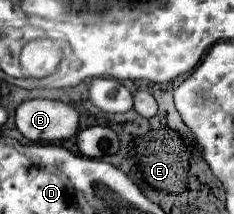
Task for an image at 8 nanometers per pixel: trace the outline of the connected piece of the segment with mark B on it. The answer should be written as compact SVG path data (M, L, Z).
M28 100L16 110L16 128L30 142L68 140L78 132L78 112L56 100Z

